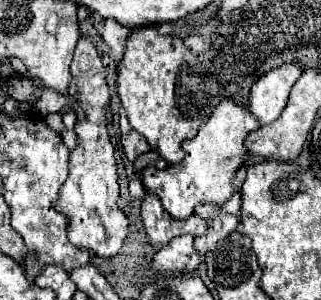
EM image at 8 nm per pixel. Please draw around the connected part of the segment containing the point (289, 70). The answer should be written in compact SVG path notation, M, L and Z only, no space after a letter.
M298 61L280 65L280 69L270 69L252 85L248 109L258 117L260 125L268 125L276 121L286 107L290 89L294 87L296 79L304 73Z

